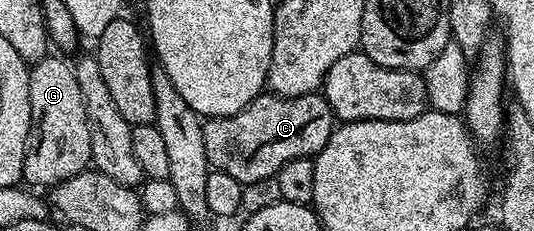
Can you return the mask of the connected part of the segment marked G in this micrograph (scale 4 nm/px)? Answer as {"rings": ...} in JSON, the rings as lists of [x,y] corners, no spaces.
{"rings":[[[56,53],[49,54],[47,59],[31,64],[28,73],[32,120],[28,130],[28,143],[24,146],[23,182],[33,183],[28,184],[33,188],[51,189],[56,184],[89,170],[92,161],[86,101],[82,101],[82,89],[78,85],[75,66],[64,59],[67,58]]]}

